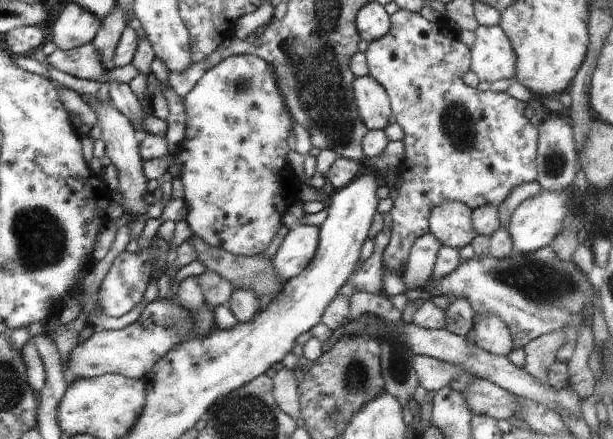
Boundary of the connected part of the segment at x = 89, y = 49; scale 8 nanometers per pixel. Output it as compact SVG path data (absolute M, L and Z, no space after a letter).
M92 42L69 51L57 49L47 57L47 63L64 74L87 81L101 81L109 71L102 64L101 54Z

